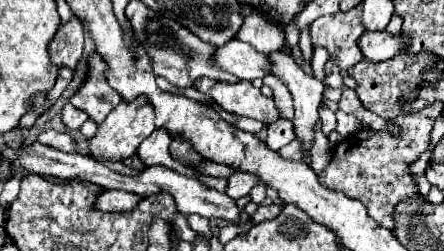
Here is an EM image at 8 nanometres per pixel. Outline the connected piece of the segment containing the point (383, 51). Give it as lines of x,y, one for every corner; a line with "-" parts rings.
365,31
359,39
359,49
367,61
385,61
403,53
403,39
401,35
391,37
387,31

